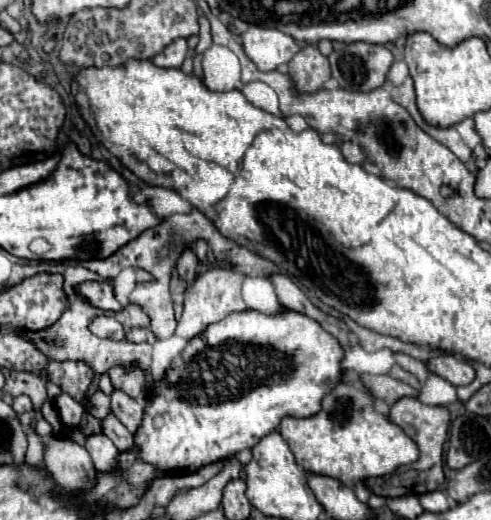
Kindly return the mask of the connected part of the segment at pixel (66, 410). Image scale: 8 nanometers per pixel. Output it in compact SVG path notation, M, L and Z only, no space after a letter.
M60 394L60 396L56 398L56 406L58 406L58 414L60 414L62 424L66 424L66 426L70 426L70 428L74 428L74 426L80 424L80 418L82 418L82 414L84 414L84 410L86 410L80 402L76 402L76 400L74 400L72 396L68 396L68 394Z

